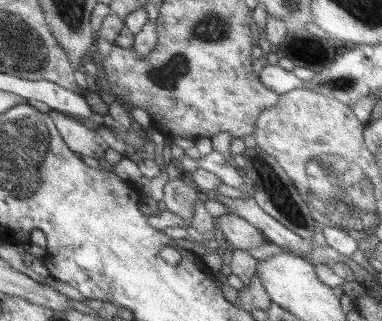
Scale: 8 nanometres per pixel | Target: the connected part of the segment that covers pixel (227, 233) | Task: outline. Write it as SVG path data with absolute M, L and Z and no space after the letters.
M231 213L220 217L218 222L224 237L236 248L251 251L269 242L261 229L243 216Z

